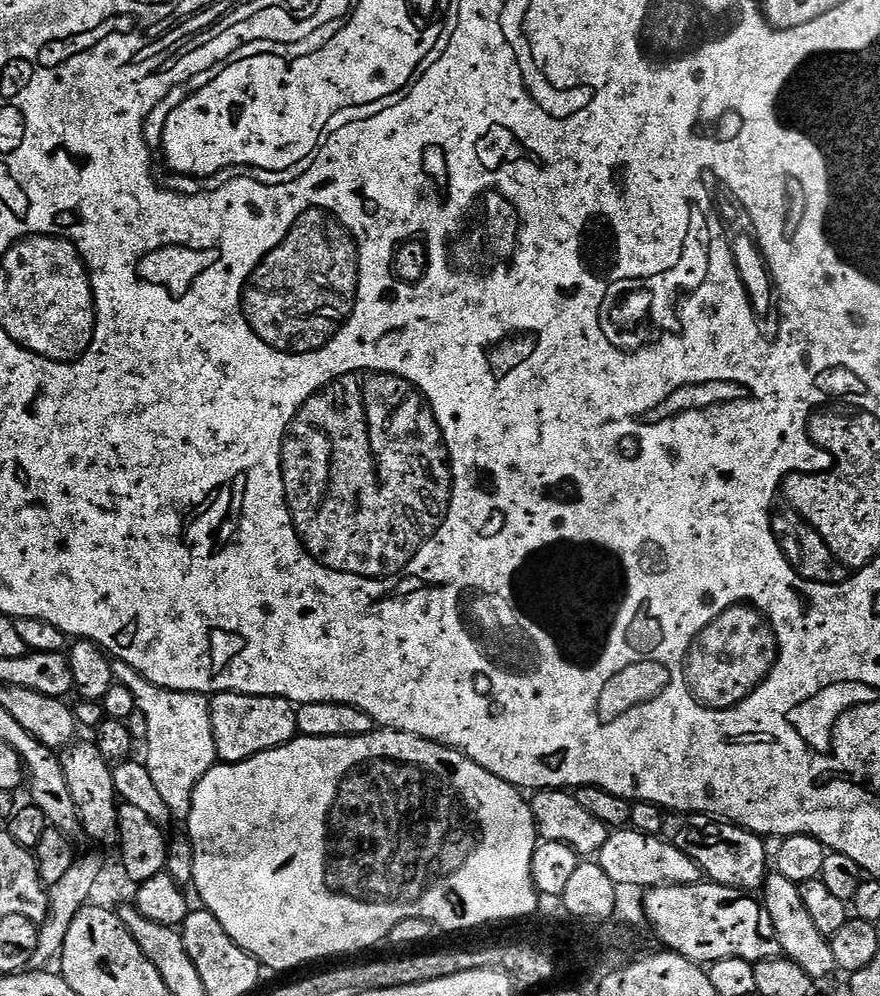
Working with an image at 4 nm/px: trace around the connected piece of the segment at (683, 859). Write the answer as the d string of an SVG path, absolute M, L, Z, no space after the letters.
M625 826L609 831L606 842L598 854L598 862L602 870L621 889L661 888L663 884L687 884L701 883L702 873L696 863L686 855L675 843L667 844L667 839L658 836L648 836L645 832L634 830L631 826Z

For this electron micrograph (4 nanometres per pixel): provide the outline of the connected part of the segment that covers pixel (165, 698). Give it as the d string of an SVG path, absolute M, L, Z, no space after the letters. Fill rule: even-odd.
M118 659L112 660L112 678L134 694L139 715L144 715L148 723L146 763L150 778L154 778L154 786L158 786L158 794L162 794L162 802L166 802L173 817L187 817L198 782L218 760L210 722L209 697L198 692L170 692L160 688Z

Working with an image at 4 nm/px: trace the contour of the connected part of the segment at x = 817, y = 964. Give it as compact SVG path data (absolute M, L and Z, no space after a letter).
M769 871L762 889L762 903L766 914L770 914L770 922L774 922L780 951L787 959L802 966L802 970L806 970L806 974L813 978L828 976L837 971L831 939L824 936L818 926L814 926L809 912L806 911L806 905L802 902L799 884L790 882L790 878L782 878L778 871Z

